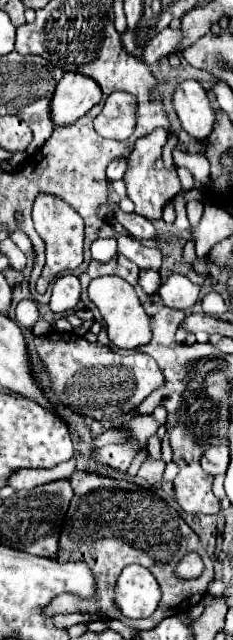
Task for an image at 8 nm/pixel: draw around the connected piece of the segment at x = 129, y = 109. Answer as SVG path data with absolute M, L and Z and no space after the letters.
M113 93L99 117L95 119L95 131L109 139L127 139L135 129L137 101L129 93Z

